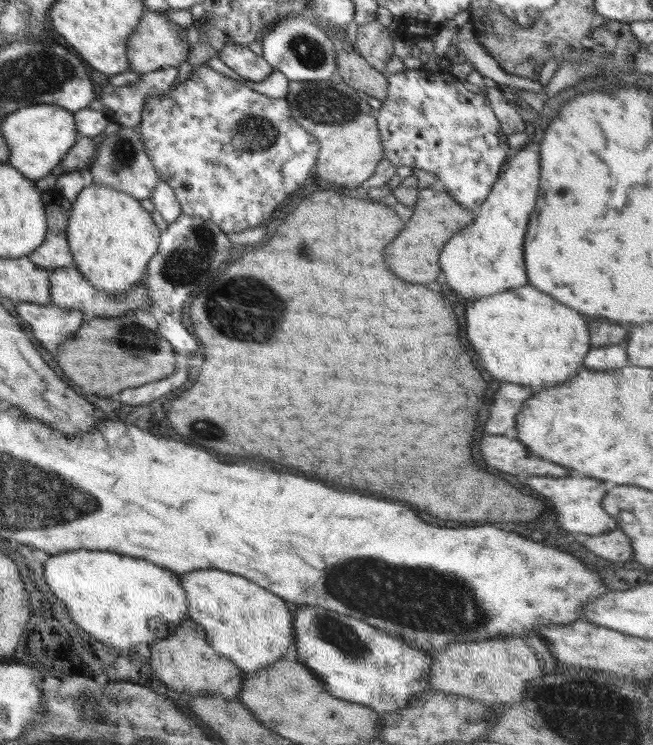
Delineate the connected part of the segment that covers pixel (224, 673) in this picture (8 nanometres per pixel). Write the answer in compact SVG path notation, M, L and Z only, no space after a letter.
M182 619L174 631L164 631L152 641L149 649L152 672L168 687L190 695L216 694L228 701L239 701L244 672L208 644L206 631L194 619Z

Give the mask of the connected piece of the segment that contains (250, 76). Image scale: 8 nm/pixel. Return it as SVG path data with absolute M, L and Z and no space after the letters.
M229 43L218 52L218 56L236 74L254 82L264 80L273 72L272 66L264 57L254 54L248 47L240 44Z

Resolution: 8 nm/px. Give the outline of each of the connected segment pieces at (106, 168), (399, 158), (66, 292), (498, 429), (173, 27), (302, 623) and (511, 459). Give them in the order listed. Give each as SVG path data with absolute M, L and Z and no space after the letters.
M120 126L118 134L102 136L88 173L91 182L120 189L138 200L150 198L154 188L161 182L142 142L140 126L136 126L134 130Z
M423 68L386 73L388 94L375 114L382 139L382 158L394 167L411 166L440 179L446 192L477 212L498 180L510 149L487 95L467 90L448 73Z
M75 266L62 267L50 271L50 302L65 309L78 309L87 316L87 320L96 318L111 318L118 315L126 314L132 310L150 310L152 312L152 301L148 299L148 293L144 289L144 282L148 278L148 269L142 273L140 281L134 283L124 295L108 295L108 293L96 289L90 281L84 279L82 272L78 271Z
M504 384L494 396L494 406L490 410L486 432L490 434L506 434L514 428L516 414L524 408L524 400L536 393L534 388L526 388L520 384Z
M147 10L127 42L131 71L141 75L154 74L164 67L177 68L182 61L187 60L191 44L180 30L182 26L168 19L166 11Z
M291 604L292 628L294 628L294 660L313 670L325 684L326 692L342 700L352 701L374 709L378 714L398 711L408 705L412 697L430 687L428 671L430 660L426 652L407 645L405 641L342 613L328 611L318 605Z
M482 436L480 452L484 456L484 462L490 468L508 472L508 474L518 476L518 478L546 476L546 474L548 476L568 476L570 474L570 470L564 468L564 466L560 466L560 464L536 458L516 438Z

